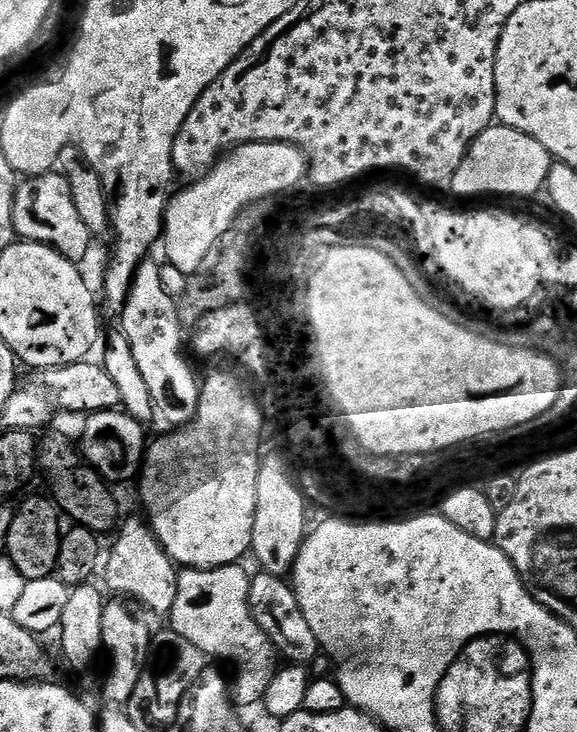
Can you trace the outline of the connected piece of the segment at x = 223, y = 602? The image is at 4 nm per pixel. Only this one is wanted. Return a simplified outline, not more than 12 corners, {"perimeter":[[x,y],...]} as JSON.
{"perimeter":[[239,563],[184,568],[171,631],[236,663],[237,705],[263,701],[278,653]]}

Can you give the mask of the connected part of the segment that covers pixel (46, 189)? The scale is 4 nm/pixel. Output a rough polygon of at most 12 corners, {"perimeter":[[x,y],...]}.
{"perimeter":[[55,170],[14,198],[20,240],[80,262],[94,240]]}

